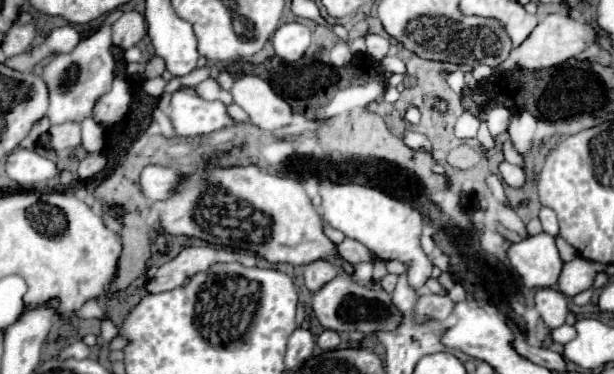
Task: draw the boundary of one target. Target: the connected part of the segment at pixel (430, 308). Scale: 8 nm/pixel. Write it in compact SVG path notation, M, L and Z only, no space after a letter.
M422 295L416 307L416 319L446 319L454 311L454 301L448 295Z

